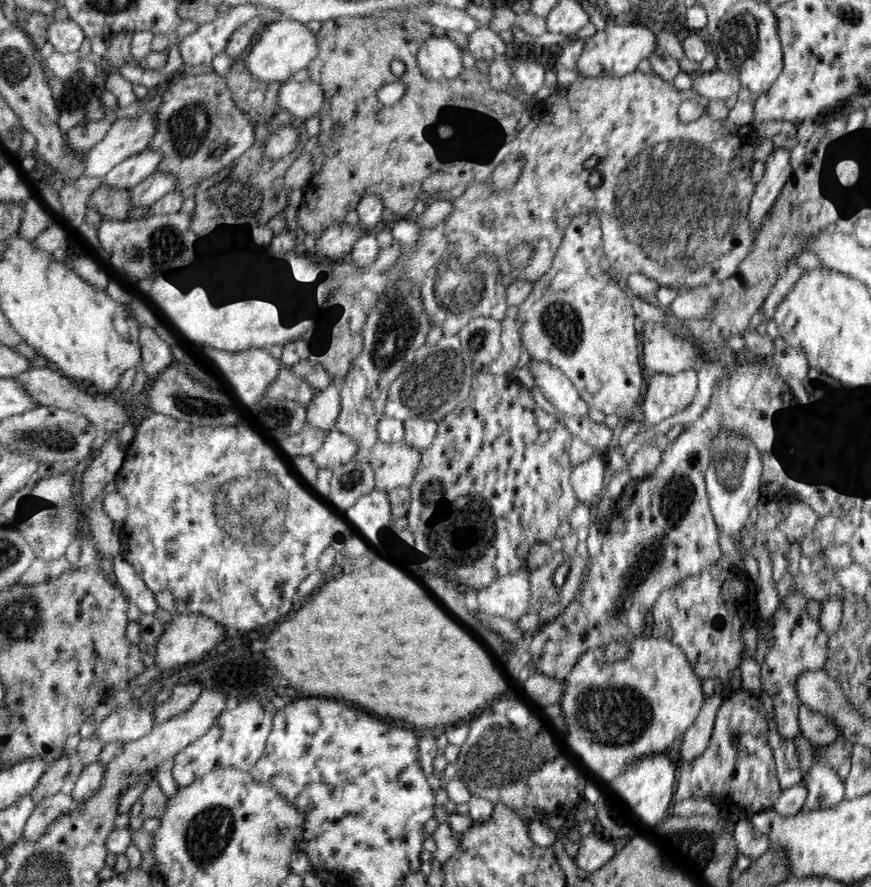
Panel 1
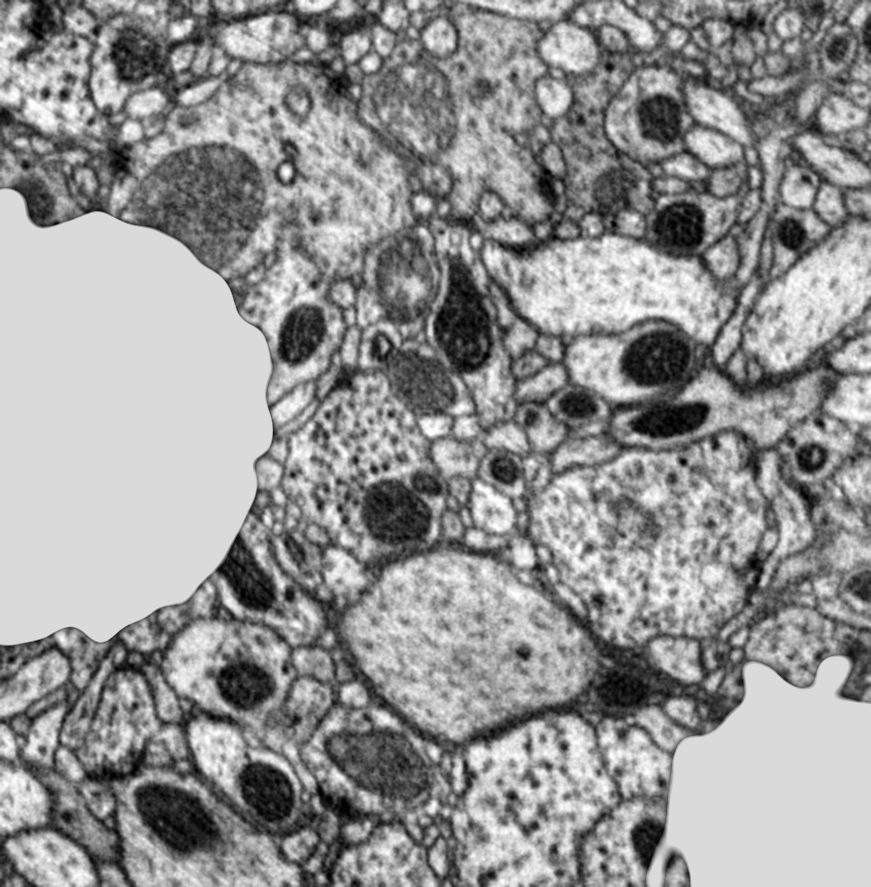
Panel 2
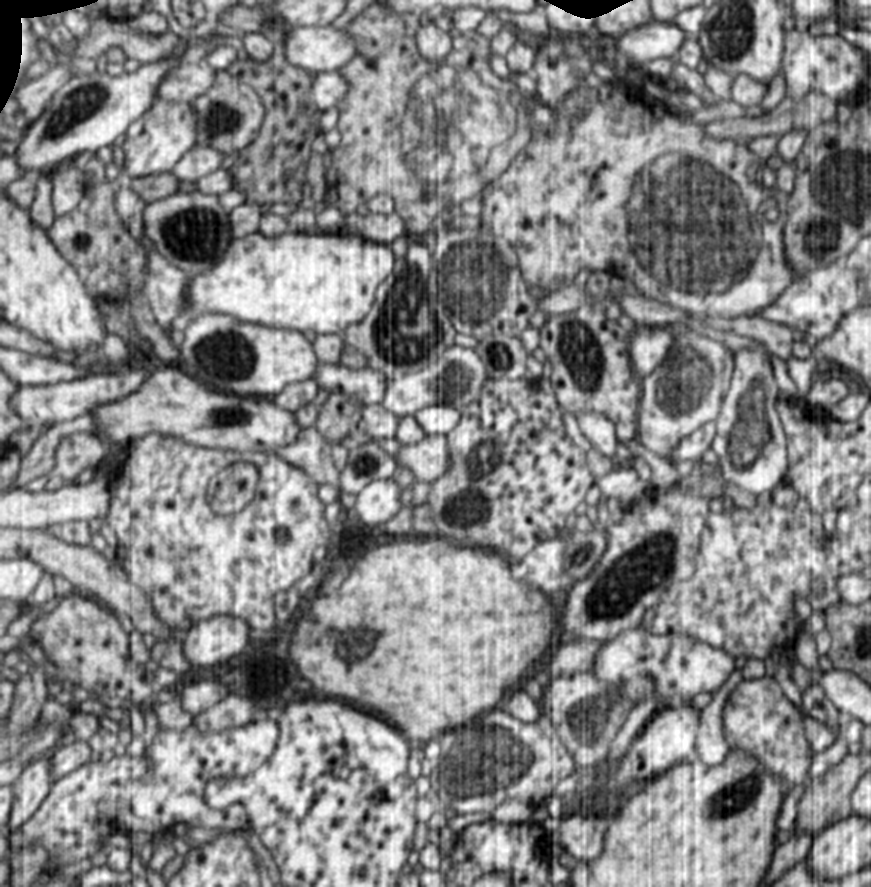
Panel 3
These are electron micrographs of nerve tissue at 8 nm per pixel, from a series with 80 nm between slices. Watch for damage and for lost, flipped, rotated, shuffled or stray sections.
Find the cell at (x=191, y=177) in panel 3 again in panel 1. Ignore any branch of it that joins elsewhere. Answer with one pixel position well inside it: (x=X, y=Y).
(x=147, y=192)

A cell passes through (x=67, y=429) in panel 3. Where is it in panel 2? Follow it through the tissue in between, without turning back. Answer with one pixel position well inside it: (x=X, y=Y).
(x=862, y=480)

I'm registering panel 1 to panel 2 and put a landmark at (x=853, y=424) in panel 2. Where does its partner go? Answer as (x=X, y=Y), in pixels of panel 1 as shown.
(x=22, y=417)

